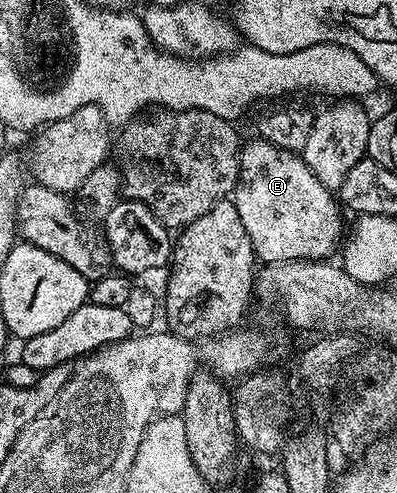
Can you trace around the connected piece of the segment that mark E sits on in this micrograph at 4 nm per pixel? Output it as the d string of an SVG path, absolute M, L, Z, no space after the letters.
M253 138L249 144L247 141L240 149L240 177L236 183L234 203L242 217L242 226L246 226L246 234L250 234L257 261L264 264L291 260L327 261L331 257L328 255L341 247L346 232L344 220L340 217L341 201L334 195L333 189L318 182L314 170L306 166L303 155L287 152L259 138Z

